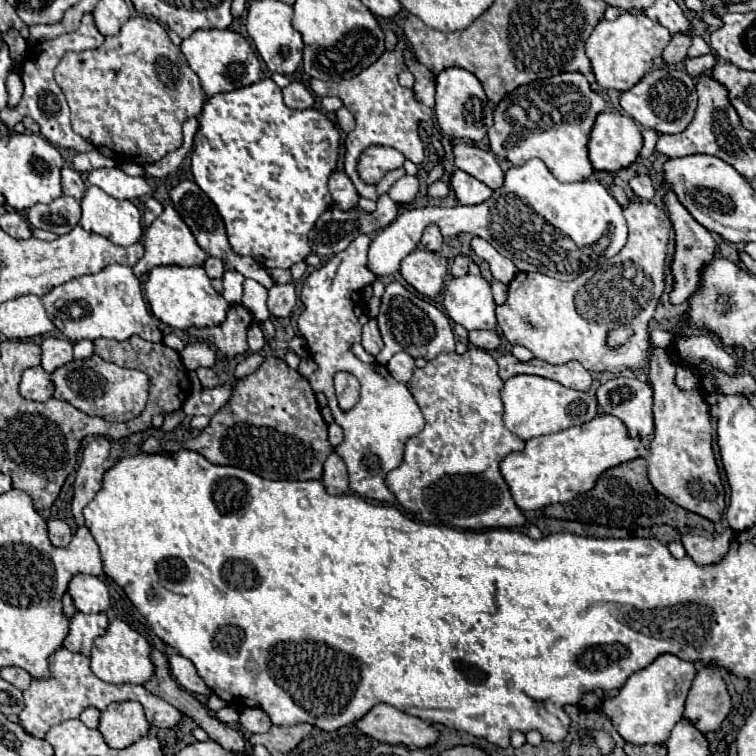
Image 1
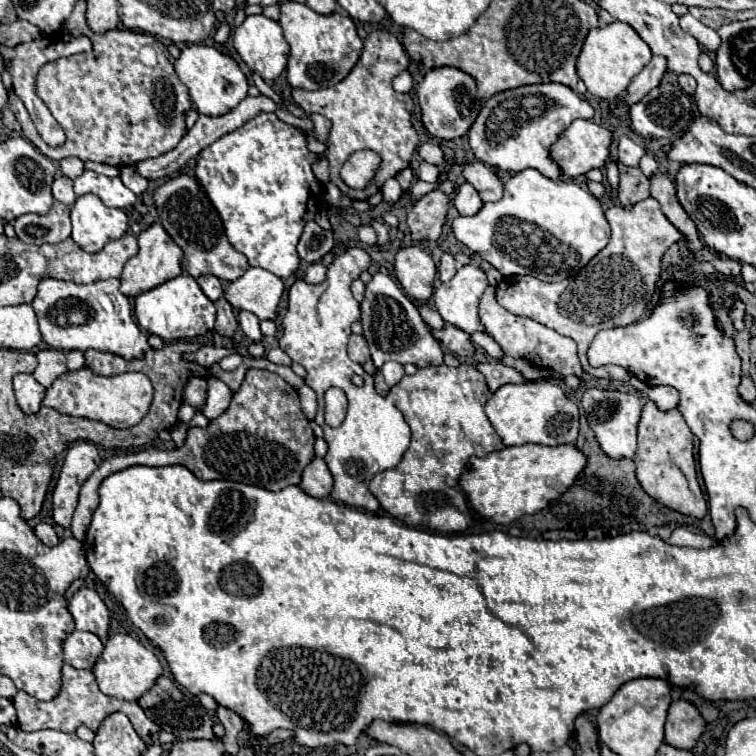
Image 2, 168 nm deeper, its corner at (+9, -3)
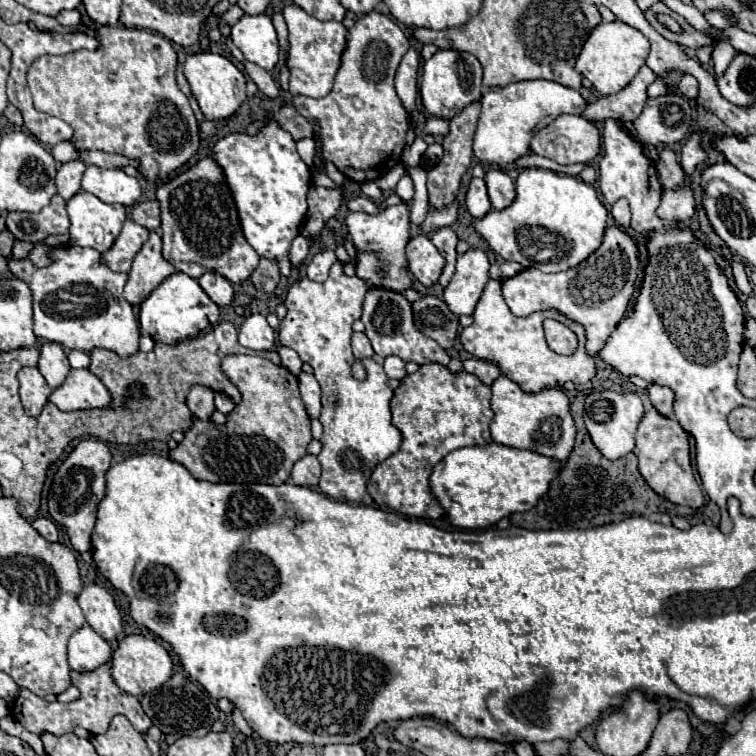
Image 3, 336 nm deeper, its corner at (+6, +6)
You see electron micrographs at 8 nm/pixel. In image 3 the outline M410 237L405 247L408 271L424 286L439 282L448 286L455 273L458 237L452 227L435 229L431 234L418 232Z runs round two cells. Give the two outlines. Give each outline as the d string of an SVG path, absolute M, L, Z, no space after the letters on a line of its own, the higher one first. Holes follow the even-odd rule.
M442 227L435 229L433 233L430 234L430 239L432 244L440 251L442 257L444 257L445 266L441 272L439 278L439 284L442 287L448 286L448 283L452 280L453 274L455 273L455 264L457 261L456 253L456 243L458 242L458 237L452 227Z
M418 234L420 236L412 235L405 247L408 271L420 284L431 287L439 282L445 261L440 251L432 244L430 234Z

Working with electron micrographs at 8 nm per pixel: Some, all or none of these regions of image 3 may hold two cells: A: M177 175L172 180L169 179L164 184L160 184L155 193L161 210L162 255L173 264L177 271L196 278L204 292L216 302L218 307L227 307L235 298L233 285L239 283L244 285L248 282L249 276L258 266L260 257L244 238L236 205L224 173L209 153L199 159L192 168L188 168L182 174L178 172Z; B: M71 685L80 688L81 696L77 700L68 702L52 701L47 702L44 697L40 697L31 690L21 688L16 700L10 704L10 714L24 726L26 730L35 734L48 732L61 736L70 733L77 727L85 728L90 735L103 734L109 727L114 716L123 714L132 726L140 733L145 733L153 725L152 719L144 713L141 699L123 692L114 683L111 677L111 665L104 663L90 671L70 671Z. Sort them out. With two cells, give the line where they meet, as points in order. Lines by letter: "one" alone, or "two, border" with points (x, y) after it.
A: two, border (197, 279), (206, 271), (215, 271), (221, 273), (233, 284)
B: one

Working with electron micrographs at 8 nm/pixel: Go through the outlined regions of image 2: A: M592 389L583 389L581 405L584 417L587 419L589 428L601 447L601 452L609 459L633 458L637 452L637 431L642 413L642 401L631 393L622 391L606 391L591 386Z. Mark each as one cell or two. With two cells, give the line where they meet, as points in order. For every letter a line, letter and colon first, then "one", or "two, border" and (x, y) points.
A: one

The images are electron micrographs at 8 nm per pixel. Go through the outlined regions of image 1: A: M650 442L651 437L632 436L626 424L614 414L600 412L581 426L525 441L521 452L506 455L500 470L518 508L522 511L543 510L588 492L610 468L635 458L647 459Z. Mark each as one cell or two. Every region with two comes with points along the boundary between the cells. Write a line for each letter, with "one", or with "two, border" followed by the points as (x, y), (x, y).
A: one

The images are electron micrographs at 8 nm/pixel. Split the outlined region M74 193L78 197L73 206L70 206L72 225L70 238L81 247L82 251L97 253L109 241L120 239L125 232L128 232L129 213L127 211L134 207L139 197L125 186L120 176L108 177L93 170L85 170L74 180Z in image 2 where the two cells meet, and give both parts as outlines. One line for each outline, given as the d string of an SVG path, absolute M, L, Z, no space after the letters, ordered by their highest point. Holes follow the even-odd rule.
M85 170L74 180L74 193L76 195L97 195L98 199L106 205L117 209L129 211L133 208L138 196L127 188L120 176L108 177L95 171Z
M97 195L78 196L70 209L70 238L87 253L101 251L109 241L120 239L128 232L129 213L106 207Z

